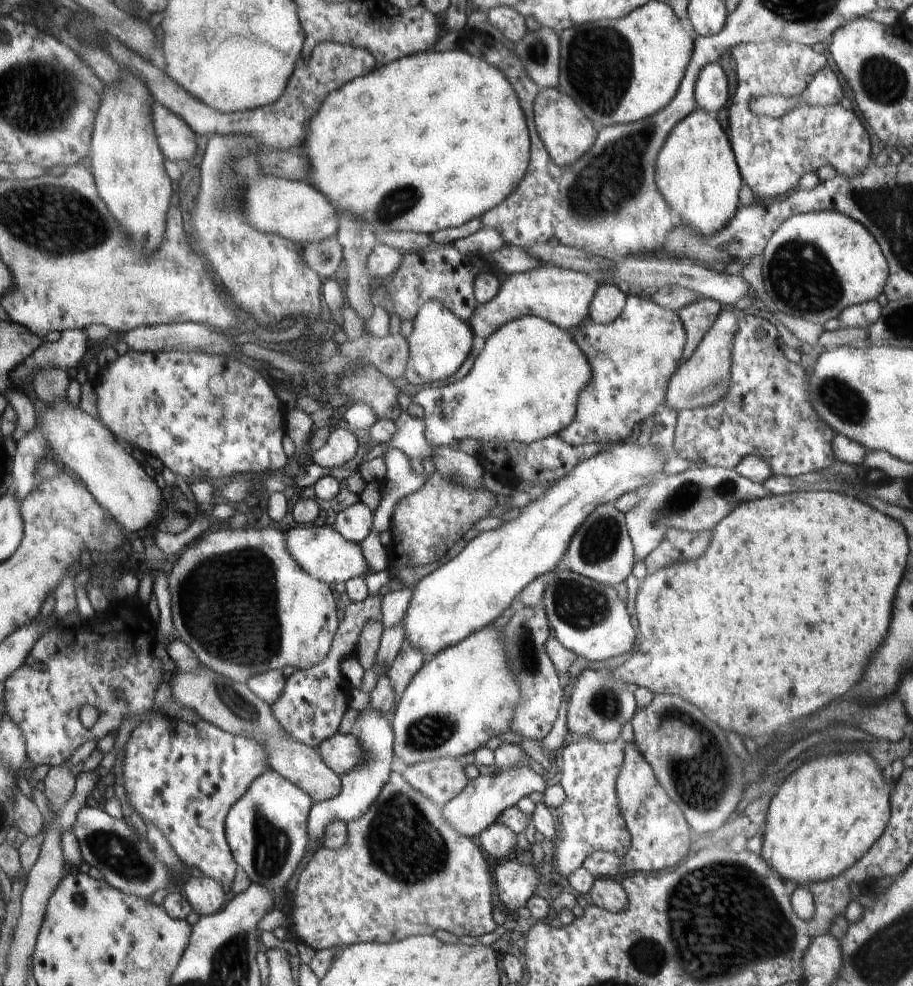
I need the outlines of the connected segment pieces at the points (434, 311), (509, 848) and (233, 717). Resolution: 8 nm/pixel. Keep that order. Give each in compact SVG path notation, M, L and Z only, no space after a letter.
M434 300L422 306L412 321L413 329L407 338L409 355L404 377L413 386L441 384L462 366L470 354L473 332L468 323L459 319L443 303Z
M497 821L482 832L476 840L491 858L510 860L517 856L514 851L516 835L507 824Z
M203 666L197 673L180 673L177 668L170 673L173 696L180 704L195 710L206 722L221 727L223 731L241 737L256 739L265 748L269 768L304 789L314 802L331 799L340 792L341 775L337 775L315 748L291 739L274 718L271 706L260 700L244 683L233 681Z

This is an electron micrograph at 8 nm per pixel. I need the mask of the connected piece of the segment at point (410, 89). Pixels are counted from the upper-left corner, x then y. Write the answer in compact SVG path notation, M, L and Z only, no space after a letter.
M458 48L446 52L424 51L422 54L390 61L376 66L366 76L359 76L343 84L341 88L324 97L317 114L305 122L302 146L308 161L309 183L333 203L338 216L349 213L352 217L361 219L375 235L386 231L412 231L431 235L437 230L454 228L482 217L508 197L508 194L516 192L529 163L530 137L524 111L505 74L483 58L474 57Z

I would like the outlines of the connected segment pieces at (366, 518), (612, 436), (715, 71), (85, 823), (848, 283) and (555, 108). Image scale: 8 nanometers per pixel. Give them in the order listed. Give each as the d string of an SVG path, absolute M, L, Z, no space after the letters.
M356 501L337 513L334 527L345 539L359 545L370 534L374 515L363 501Z
M627 294L623 311L610 324L599 325L589 321L579 326L573 335L573 341L581 347L585 357L590 358L591 385L586 387L586 394L582 394L582 398L577 400L578 418L574 419L574 426L568 425L558 436L575 447L598 443L606 448L610 443L624 442L632 434L636 424L646 422L664 405L666 389L679 367L676 360L680 360L684 352L685 338L685 327L680 316L644 295Z
M718 62L710 63L702 68L694 94L697 108L703 109L708 114L716 115L716 112L720 112L726 106L728 84L726 84L724 70Z
M85 806L78 814L75 831L85 860L102 872L110 886L148 900L159 888L174 888L170 881L176 879L176 875L155 858L145 837L140 836L134 827L128 826L123 818L116 820L98 807Z
M840 211L791 216L762 252L762 280L774 307L784 314L823 325L846 307L876 300L889 280L888 259L862 223Z
M542 88L533 100L534 124L545 143L545 150L559 167L572 165L596 144L598 132L593 122L570 95L553 88Z

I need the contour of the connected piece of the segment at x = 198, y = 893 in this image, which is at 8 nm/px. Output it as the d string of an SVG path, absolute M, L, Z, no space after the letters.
M195 873L185 883L184 894L193 911L205 917L220 912L226 892L216 879Z

